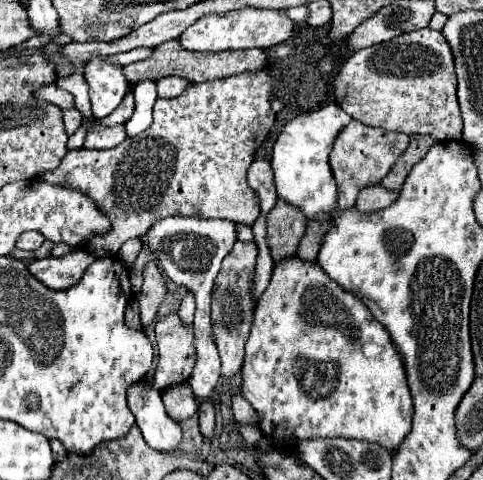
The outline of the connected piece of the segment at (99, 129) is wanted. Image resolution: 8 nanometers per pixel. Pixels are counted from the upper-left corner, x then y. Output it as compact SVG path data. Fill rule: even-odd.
M91 120L89 132L85 138L85 148L113 148L113 146L119 146L125 138L127 138L127 132L123 124L105 128L105 126L95 126L95 122Z

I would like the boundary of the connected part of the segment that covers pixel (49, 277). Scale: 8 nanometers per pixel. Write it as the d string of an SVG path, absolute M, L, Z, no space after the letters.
M77 248L61 258L49 256L43 260L31 260L31 262L27 262L27 270L39 282L43 282L47 288L65 290L65 288L77 284L77 280L81 280L85 268L93 260L95 260L93 254L85 252L83 248Z

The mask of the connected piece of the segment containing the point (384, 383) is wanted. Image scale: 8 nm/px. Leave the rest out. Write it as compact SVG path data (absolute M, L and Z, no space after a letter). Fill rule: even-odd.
M297 256L275 260L269 286L255 306L255 320L245 344L241 376L243 396L261 416L261 432L283 448L307 438L341 436L375 442L395 452L411 432L411 392L401 356L389 332L355 294L331 280L317 262L307 262Z

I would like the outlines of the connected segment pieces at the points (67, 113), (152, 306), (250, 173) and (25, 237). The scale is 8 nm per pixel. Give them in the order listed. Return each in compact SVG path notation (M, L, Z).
M73 106L73 108L65 108L65 110L63 110L63 120L65 120L65 128L67 128L67 132L73 134L73 132L81 126L83 116L81 116L81 112Z
M149 264L149 268L145 268L145 272L143 272L141 292L137 294L143 326L149 326L155 320L157 308L163 302L165 294L167 294L167 278L163 276L163 272L159 270L157 264Z
M267 160L253 161L247 171L247 181L259 198L261 213L267 214L275 206L275 202L277 202L271 164Z
M23 232L17 240L17 248L19 250L37 250L43 242L45 242L45 238L41 236L41 232Z

